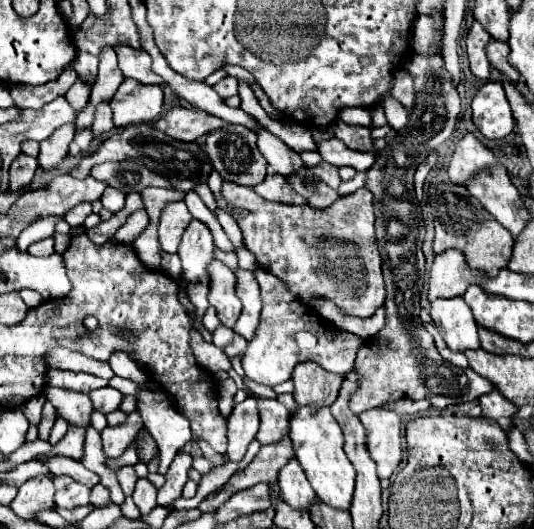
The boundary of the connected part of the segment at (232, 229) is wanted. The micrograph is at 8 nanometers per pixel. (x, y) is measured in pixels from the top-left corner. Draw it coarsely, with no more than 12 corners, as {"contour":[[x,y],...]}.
{"contour":[[220,208],[215,215],[233,245],[241,242],[242,232],[232,216]]}

